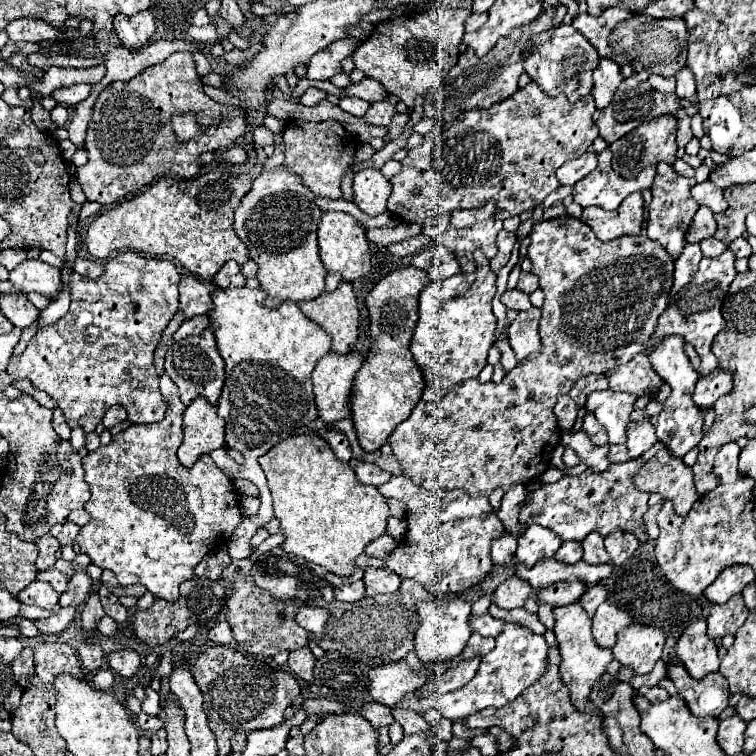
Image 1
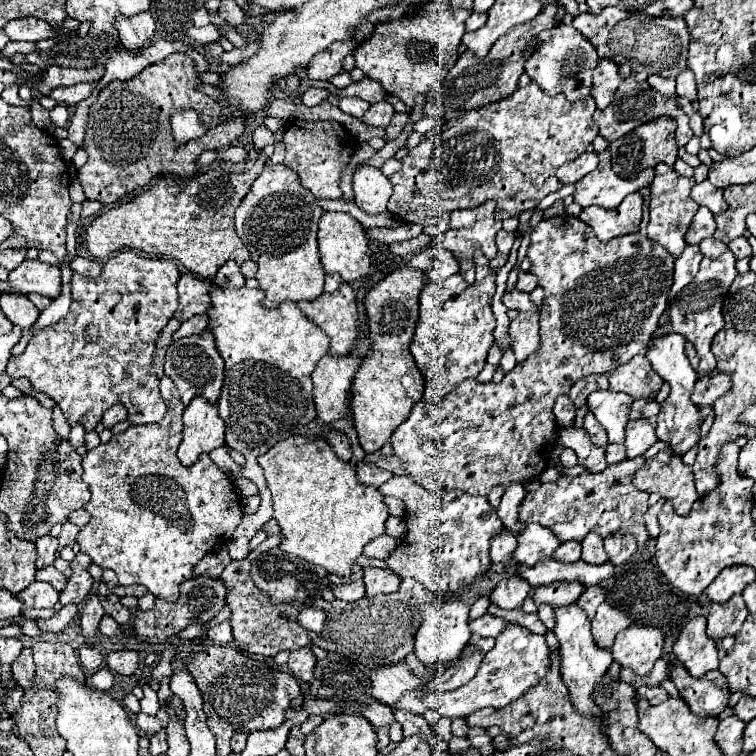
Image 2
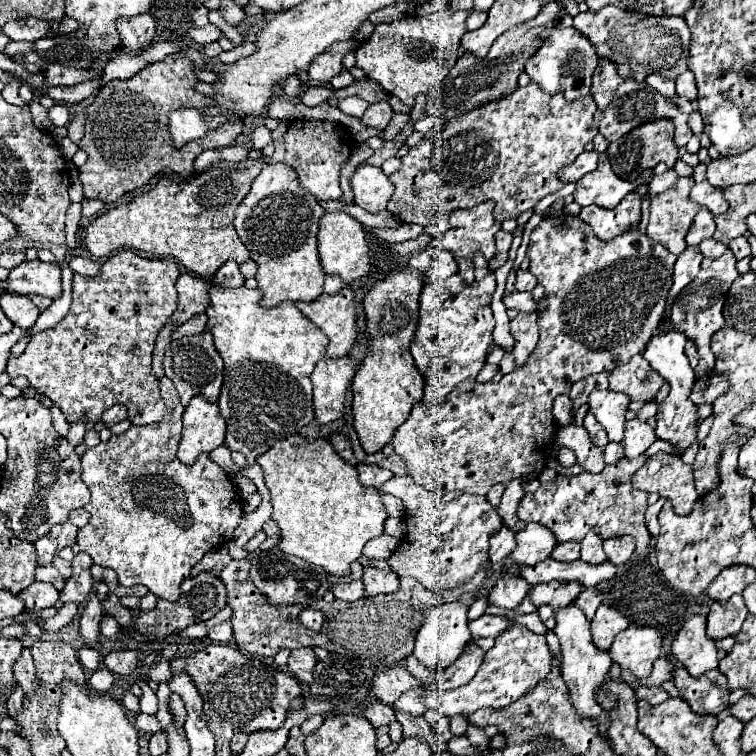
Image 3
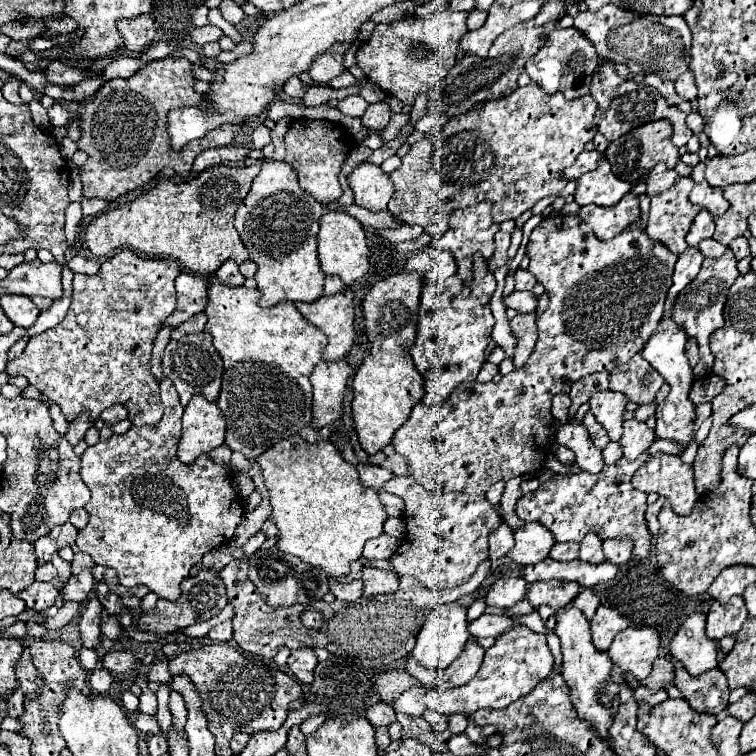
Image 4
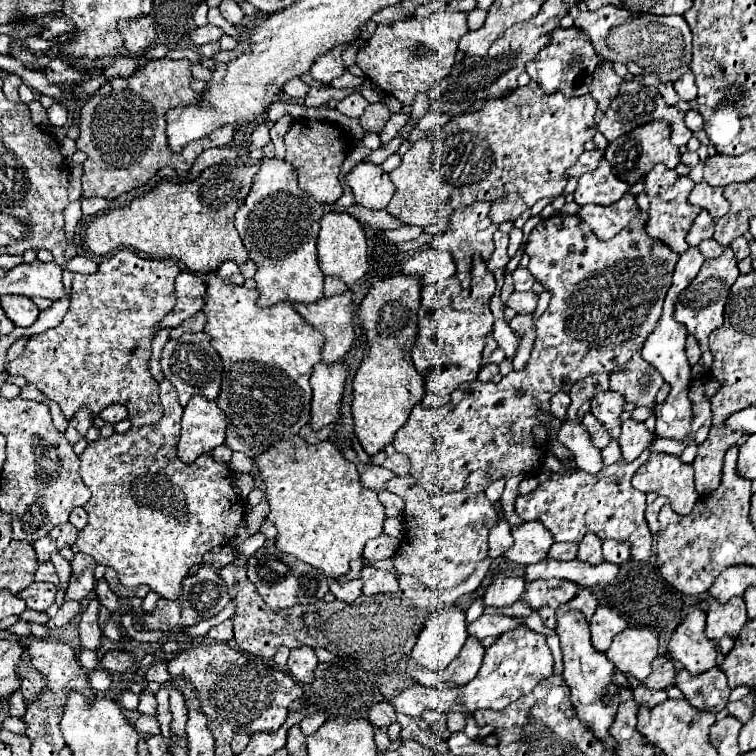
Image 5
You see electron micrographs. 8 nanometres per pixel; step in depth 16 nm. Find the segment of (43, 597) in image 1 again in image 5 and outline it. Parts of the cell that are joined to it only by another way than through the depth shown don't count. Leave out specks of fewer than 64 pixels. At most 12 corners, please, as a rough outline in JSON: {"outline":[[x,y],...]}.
{"outline":[[32,582],[18,592],[28,608],[44,612],[54,602],[56,586]]}

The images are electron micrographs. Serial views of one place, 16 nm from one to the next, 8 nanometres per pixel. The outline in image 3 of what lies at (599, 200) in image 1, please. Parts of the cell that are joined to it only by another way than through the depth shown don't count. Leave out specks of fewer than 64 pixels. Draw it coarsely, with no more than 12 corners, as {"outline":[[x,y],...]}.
{"outline":[[600,154],[598,168],[576,182],[574,200],[580,206],[616,206],[650,170],[638,180],[620,180]]}

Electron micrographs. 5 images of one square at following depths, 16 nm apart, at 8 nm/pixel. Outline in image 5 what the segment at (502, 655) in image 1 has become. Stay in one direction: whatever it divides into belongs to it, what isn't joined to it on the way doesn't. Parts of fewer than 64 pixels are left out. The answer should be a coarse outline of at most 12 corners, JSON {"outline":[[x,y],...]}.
{"outline":[[504,632],[460,690],[412,684],[396,712],[504,710],[552,676],[546,636]]}

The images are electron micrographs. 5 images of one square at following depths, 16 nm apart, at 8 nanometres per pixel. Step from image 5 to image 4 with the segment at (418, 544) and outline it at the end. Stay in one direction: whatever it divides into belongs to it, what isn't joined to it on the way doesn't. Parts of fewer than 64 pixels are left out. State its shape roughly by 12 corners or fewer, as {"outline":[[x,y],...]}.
{"outline":[[412,476],[382,490],[406,504],[390,558],[430,590],[466,582],[500,516],[484,494],[438,510]]}

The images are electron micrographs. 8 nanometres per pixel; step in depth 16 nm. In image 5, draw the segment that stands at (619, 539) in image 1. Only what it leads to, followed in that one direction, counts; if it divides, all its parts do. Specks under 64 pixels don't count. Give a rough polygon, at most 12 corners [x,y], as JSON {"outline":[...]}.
{"outline":[[608,540],[602,544],[604,560],[622,564],[628,560],[628,544]]}

